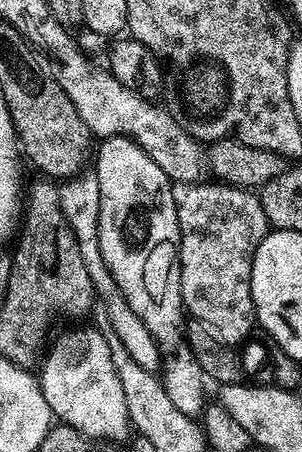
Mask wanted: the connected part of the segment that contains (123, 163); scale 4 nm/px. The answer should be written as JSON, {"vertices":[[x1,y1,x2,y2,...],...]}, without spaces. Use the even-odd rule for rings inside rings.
{"vertices":[[124,135,104,138,98,144,97,154,93,159,94,167,93,176,101,189,99,236,105,265,109,265,109,273,113,273,117,285,121,285,121,293,125,293,125,301,129,301,133,313,137,313,137,317,145,321,146,327,157,341,163,370,161,382,169,393,169,401,173,401,173,405,177,405,177,409,181,409,181,413,185,413,190,419,198,420,203,414,205,400,208,398,206,387,209,387,209,383,201,365,197,365,185,336,185,308,181,297,179,268,179,222,171,192,173,183,133,139]]}

